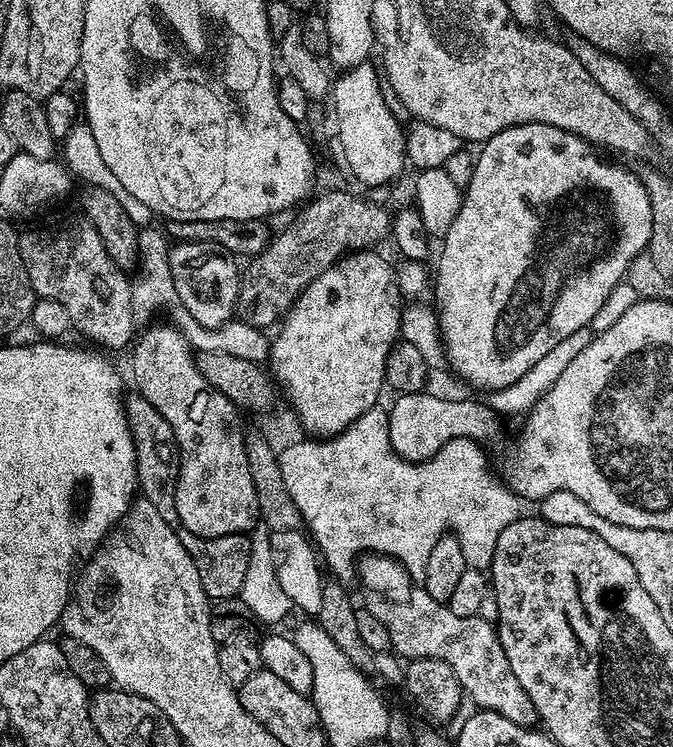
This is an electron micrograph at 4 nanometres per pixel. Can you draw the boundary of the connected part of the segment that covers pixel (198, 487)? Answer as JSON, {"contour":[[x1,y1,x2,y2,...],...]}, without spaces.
{"contour":[[148,328,144,333,142,332,139,333,138,339,130,348,130,353,132,352,132,380,136,383,135,391,139,395,144,396,146,402,150,402,150,406,154,406,154,410,158,410,158,414,162,414,162,418,166,418,166,422,170,422,170,430,176,439,178,471,174,481,174,489,176,488,176,516,180,519,181,524,179,524,179,527,189,536,203,536,206,540,213,540,219,536,239,536,241,534,251,533,251,528,255,524,258,524,260,507,258,506,258,498,256,497,254,478,250,478,250,462,246,454,246,431,244,432,244,424,240,421,240,416,242,417,241,409,232,404,230,398,226,398,226,394,214,390,214,386,210,386,210,382,206,382,206,378,202,378,202,374,196,369,194,348,188,345,187,338,178,329]]}

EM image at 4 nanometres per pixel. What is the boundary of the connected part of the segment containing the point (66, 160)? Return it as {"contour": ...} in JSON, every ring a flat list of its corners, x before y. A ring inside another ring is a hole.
{"contour":[[77,123,76,127,68,133,62,144,62,156,63,152,62,160,69,173,77,181,85,180,85,185,110,190,110,194,114,194,114,198,118,198,118,202,122,202,126,214,130,214,130,218,139,229,140,260,142,261,142,268,144,264,144,273,137,280,134,280,136,293,132,298,132,316,137,322,148,322,144,320,150,319,155,314,156,308,163,306,164,295,170,292,170,277,168,275,169,237,161,229,160,233,156,228,144,228,151,220,154,220,154,213,145,204,138,202,138,198,134,198,134,194,130,194,130,190,126,190,126,186,122,186,122,182,118,182,115,174,110,174,110,166,106,166,106,161,102,159,102,154,98,151,98,142,94,142,94,134,88,129,87,123]]}

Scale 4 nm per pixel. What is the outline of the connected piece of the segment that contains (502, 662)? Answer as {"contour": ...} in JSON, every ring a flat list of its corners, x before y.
{"contour":[[368,594,364,597,363,607,386,630,390,630,391,651,404,656,405,661,418,658,438,658,445,660,458,674,458,682,464,688,464,695,469,701,476,703,477,709,485,712,497,712,502,718,510,718,510,722,532,726,537,723,536,711,522,690,522,682,514,678,508,665,506,654,500,645,500,633,497,625,483,620,483,615,459,616,454,614,447,603,435,600,424,594,424,612,400,612,400,608,392,608,392,604,384,604,384,597]]}

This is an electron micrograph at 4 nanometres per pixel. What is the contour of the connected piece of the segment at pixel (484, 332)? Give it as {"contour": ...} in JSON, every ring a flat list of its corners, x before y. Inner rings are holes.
{"contour":[[519,124,513,128,494,134,494,138,484,141,475,157,473,176,470,178,462,203,458,210,458,218,454,218,454,226,442,237,444,249,440,252,440,269,434,272,434,292,436,302,434,308,439,317,440,338,443,340,444,353,450,368,464,380,477,384,480,388,497,390,510,386,518,379,527,377,537,367,540,359,554,346,567,338,576,330,589,326,592,319,604,308,604,303,612,296,616,283,625,279,634,259,633,254,647,249,649,233,640,228,632,228,632,216,628,213,628,196,620,188,612,188,608,192,608,200,604,201,604,184,612,184,620,180,624,172,620,168,611,168,604,160,599,160,597,149,580,136,549,124]]}

